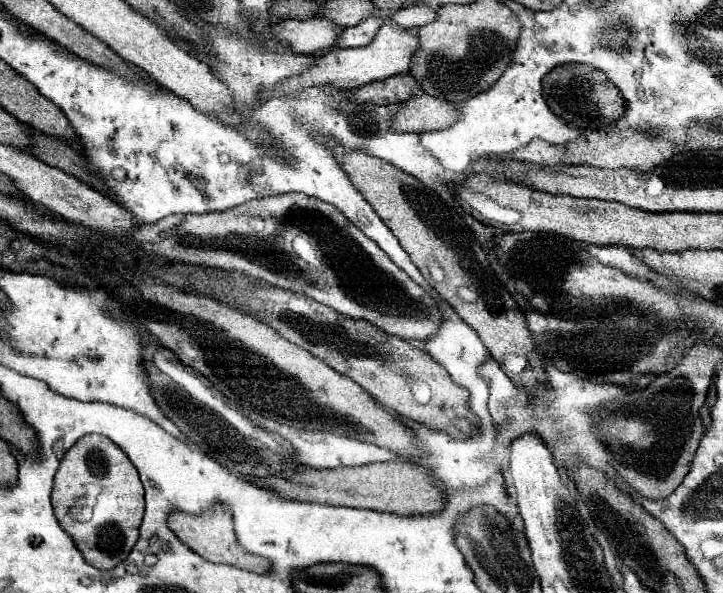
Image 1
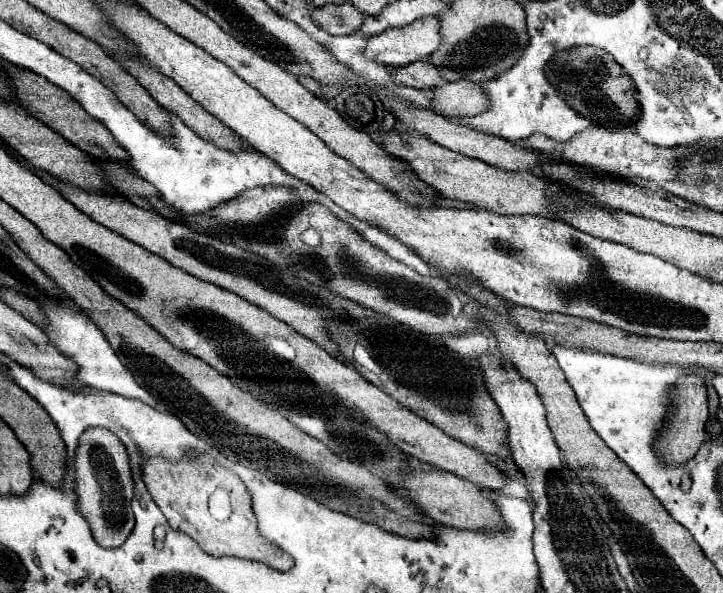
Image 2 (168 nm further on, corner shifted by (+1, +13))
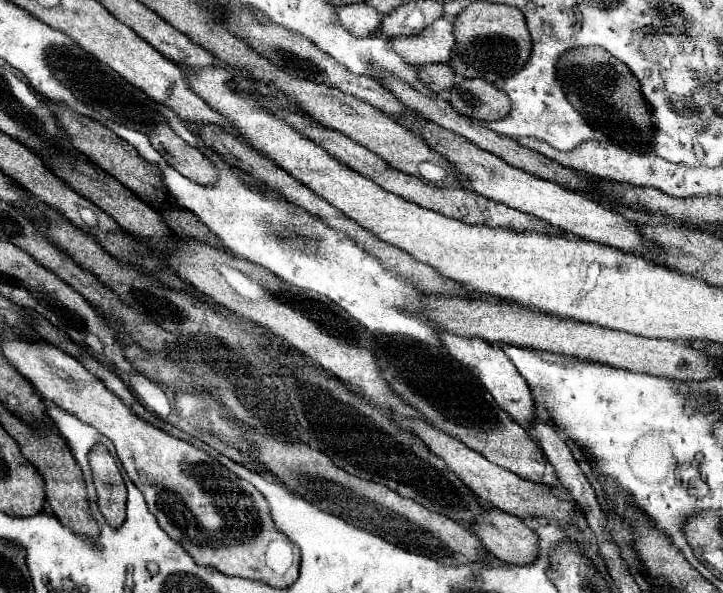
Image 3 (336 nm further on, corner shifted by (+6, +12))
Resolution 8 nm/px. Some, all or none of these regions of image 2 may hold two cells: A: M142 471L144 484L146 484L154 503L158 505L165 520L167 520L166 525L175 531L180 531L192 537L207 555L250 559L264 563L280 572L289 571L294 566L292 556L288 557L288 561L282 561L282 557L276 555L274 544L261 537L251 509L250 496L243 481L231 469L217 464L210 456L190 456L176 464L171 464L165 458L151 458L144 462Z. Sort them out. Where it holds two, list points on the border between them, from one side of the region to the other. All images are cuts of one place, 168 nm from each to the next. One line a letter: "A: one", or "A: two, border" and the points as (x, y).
A: one

